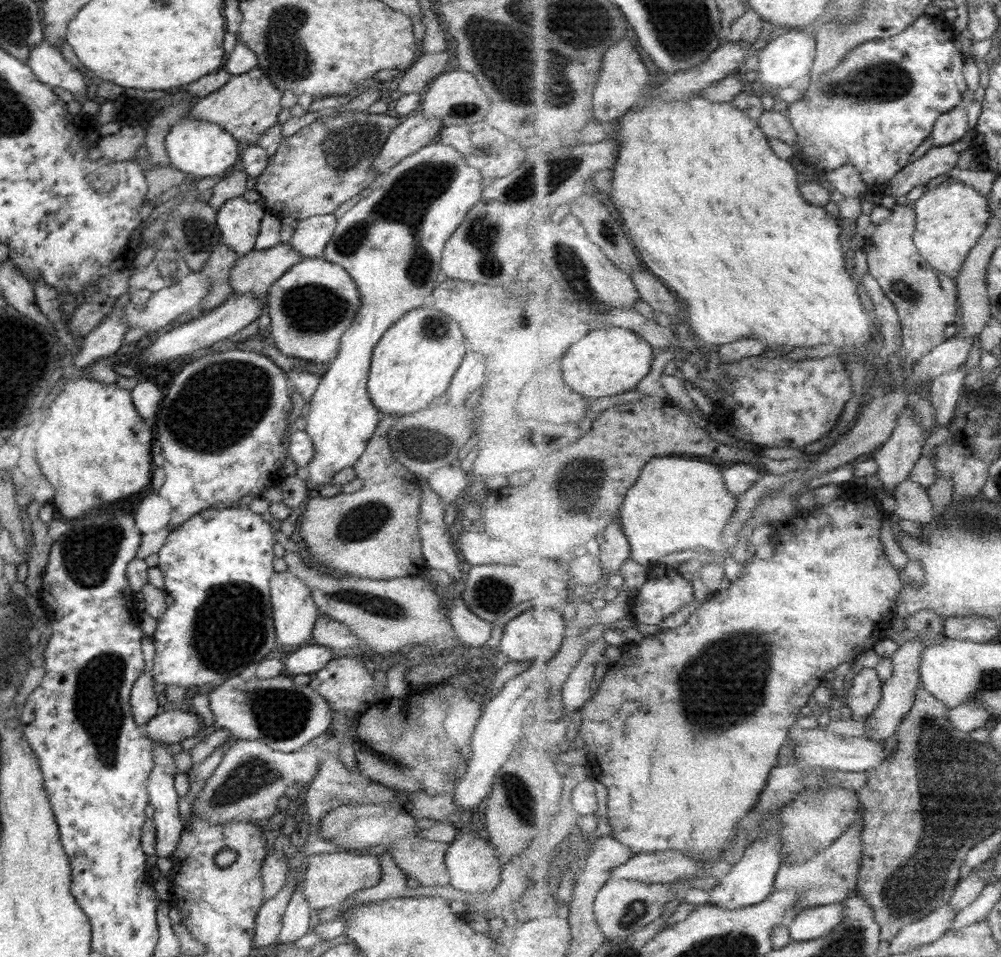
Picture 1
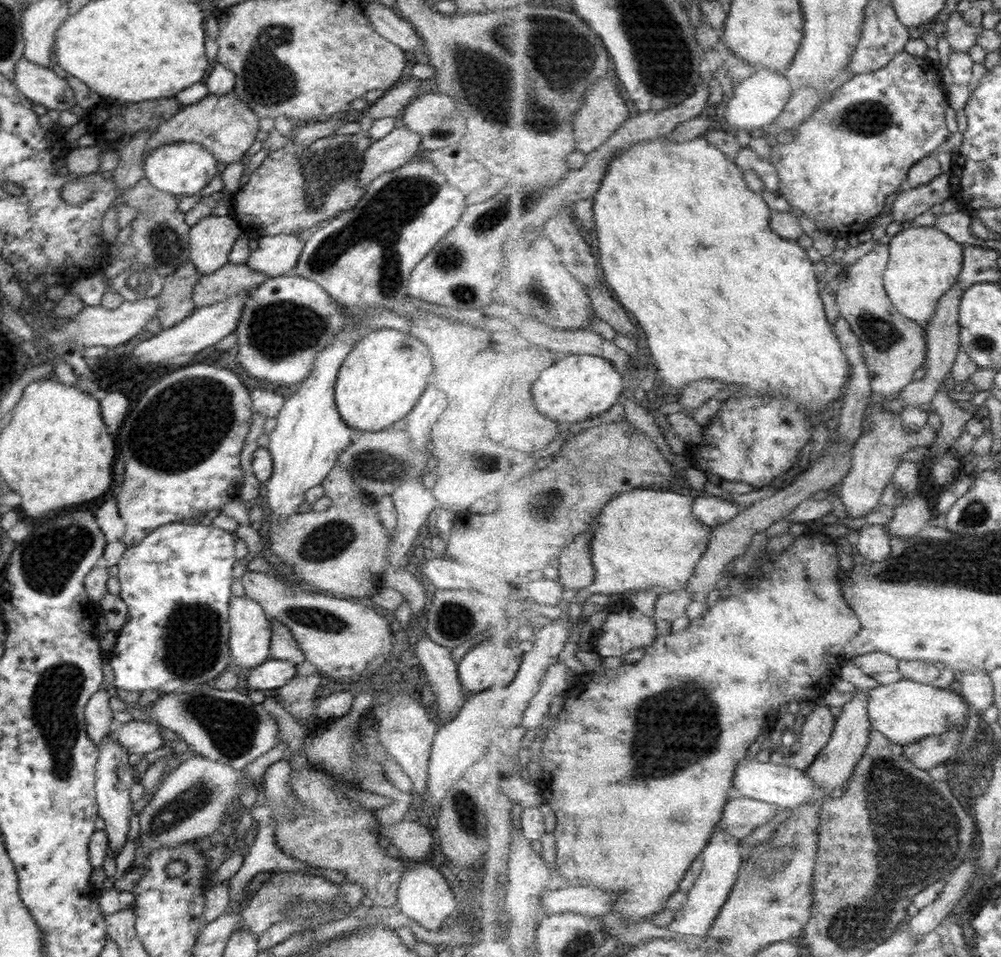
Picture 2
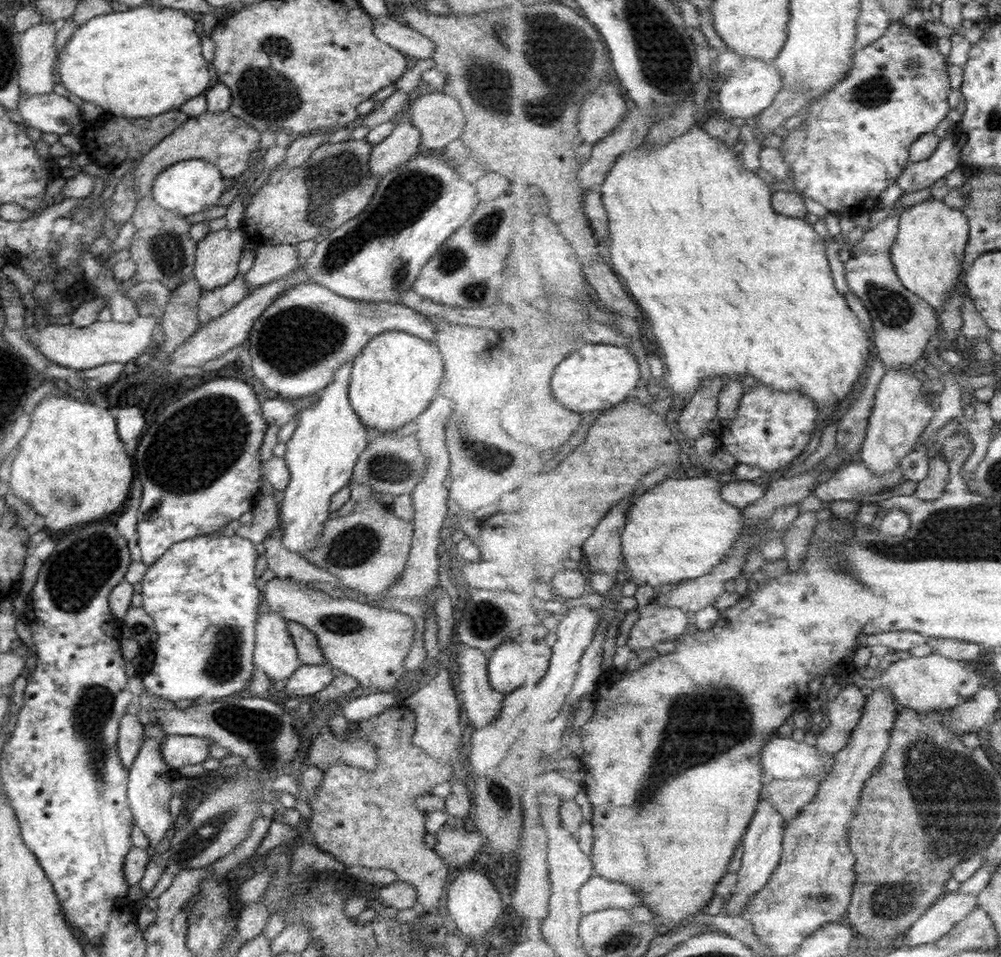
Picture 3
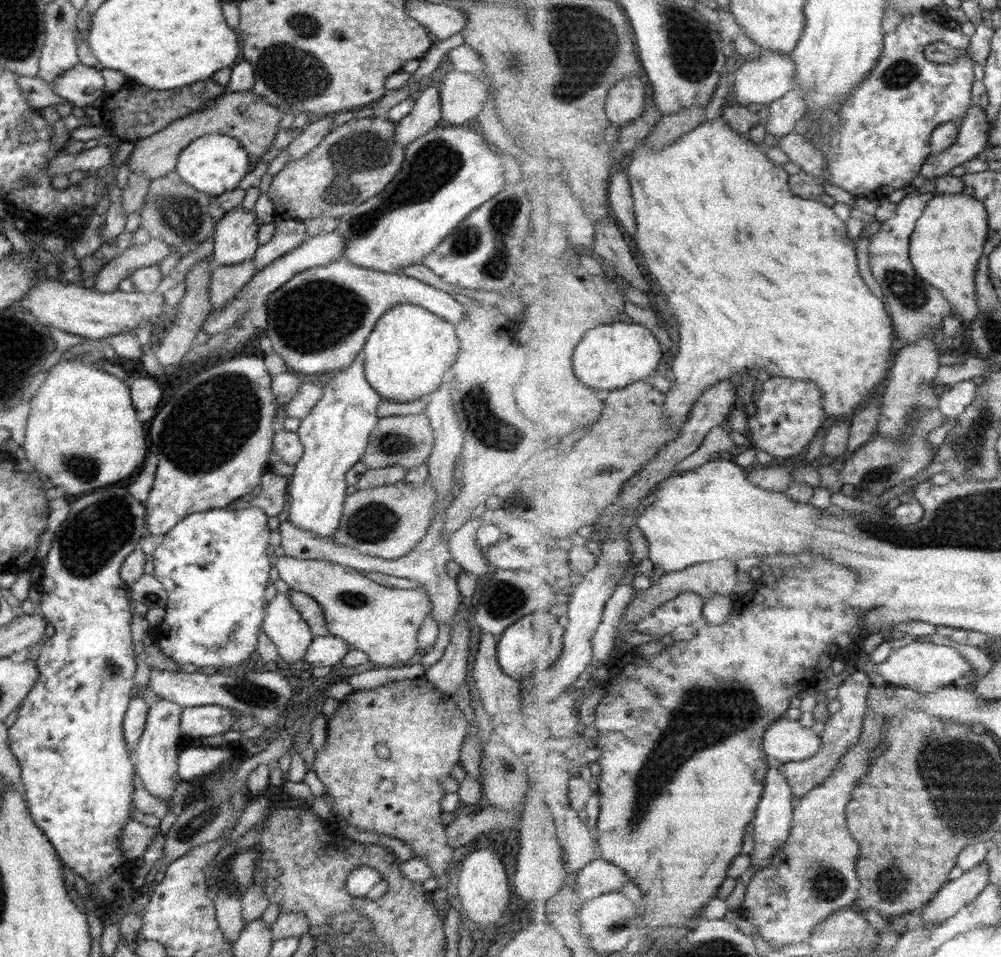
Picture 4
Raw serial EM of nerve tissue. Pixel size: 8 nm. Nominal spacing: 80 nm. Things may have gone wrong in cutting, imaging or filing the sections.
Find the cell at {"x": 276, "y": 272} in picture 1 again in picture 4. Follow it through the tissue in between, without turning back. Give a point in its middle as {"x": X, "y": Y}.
{"x": 225, "y": 282}

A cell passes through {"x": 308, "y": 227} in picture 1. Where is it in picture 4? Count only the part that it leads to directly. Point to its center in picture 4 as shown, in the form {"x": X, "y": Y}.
{"x": 288, "y": 235}

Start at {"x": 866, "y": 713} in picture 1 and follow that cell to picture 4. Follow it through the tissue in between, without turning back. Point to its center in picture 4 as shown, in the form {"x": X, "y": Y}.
{"x": 843, "y": 730}

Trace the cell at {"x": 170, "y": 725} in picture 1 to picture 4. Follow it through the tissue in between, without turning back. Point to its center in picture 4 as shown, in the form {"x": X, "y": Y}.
{"x": 195, "y": 722}

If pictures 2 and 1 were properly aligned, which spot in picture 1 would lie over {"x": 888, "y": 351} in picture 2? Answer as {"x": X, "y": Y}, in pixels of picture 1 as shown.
{"x": 919, "y": 311}

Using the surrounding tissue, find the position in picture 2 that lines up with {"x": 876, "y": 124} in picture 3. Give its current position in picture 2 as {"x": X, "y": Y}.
{"x": 875, "y": 149}

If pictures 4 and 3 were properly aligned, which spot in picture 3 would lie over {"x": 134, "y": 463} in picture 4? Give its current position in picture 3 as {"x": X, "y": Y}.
{"x": 119, "y": 492}

